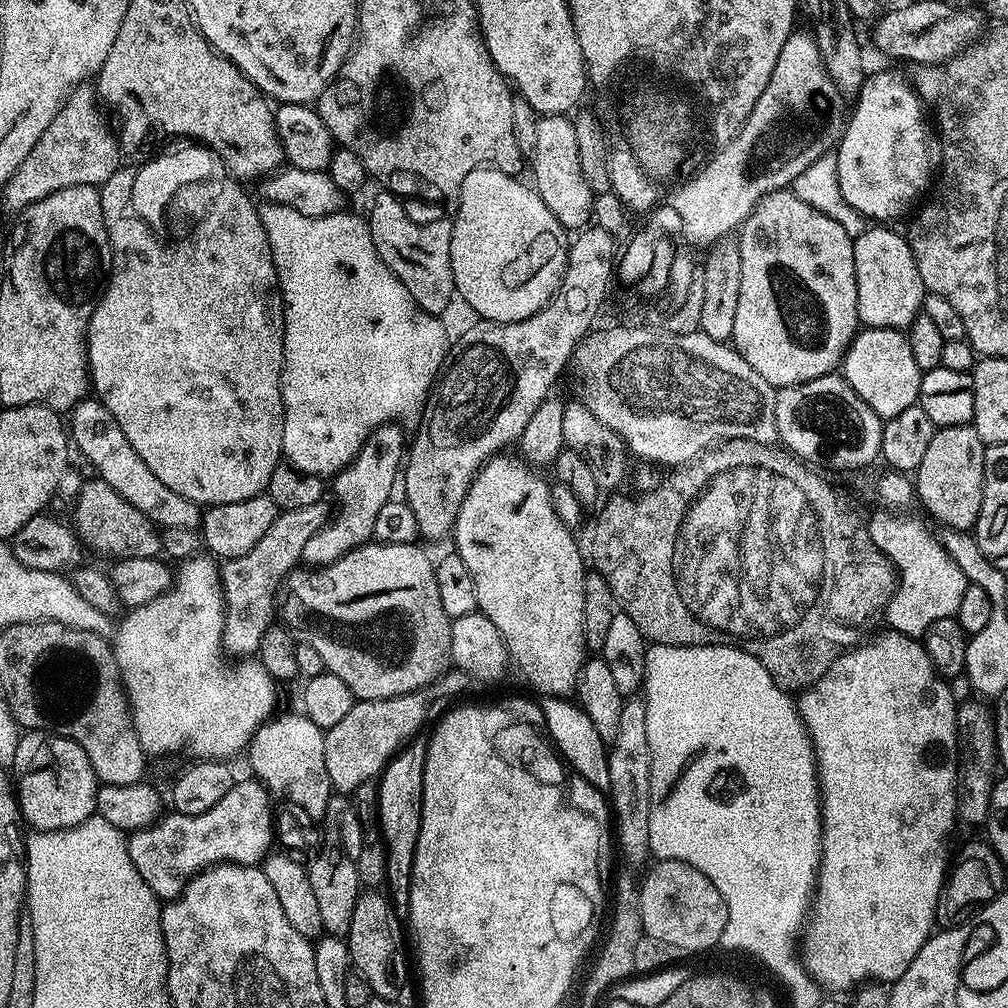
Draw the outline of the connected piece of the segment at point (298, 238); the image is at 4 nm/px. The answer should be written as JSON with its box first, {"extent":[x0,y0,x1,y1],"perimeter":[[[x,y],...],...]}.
{"extent":[259,202,450,478],"perimeter":[[[267,202],[259,205],[260,217],[262,218],[262,226],[266,226],[266,238],[270,242],[270,250],[274,258],[274,266],[278,274],[278,282],[280,283],[280,293],[284,295],[284,365],[282,366],[282,378],[280,379],[280,389],[282,390],[282,402],[284,403],[284,429],[282,430],[282,446],[284,447],[282,456],[287,463],[293,464],[298,470],[302,470],[306,474],[314,474],[321,478],[335,477],[336,473],[344,469],[355,456],[360,453],[362,446],[368,440],[368,435],[375,428],[380,428],[383,424],[391,424],[400,417],[413,412],[419,413],[424,407],[425,400],[428,399],[428,393],[432,391],[433,384],[436,383],[436,377],[440,375],[440,369],[444,366],[444,361],[448,359],[448,350],[450,347],[450,336],[448,340],[448,332],[444,329],[444,320],[438,316],[432,316],[426,310],[422,310],[418,306],[418,302],[414,302],[414,298],[410,298],[410,290],[406,290],[406,286],[402,286],[402,282],[398,282],[398,278],[386,266],[386,262],[382,262],[382,258],[378,258],[378,250],[374,250],[374,242],[370,238],[370,230],[368,229],[368,221],[363,215],[355,216],[349,210],[341,210],[339,212],[331,212],[329,216],[303,216],[298,214],[298,210],[290,210],[290,206],[278,206]]]}

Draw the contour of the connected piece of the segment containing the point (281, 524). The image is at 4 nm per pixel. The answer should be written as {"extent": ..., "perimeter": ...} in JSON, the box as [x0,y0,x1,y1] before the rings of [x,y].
{"extent":[220,502,330,656],"perimeter":[[[321,502],[314,506],[301,506],[298,510],[286,510],[280,512],[275,518],[270,530],[262,534],[262,539],[255,544],[242,558],[223,561],[220,568],[220,586],[224,589],[224,639],[222,648],[225,653],[232,656],[248,656],[259,653],[262,634],[273,627],[275,617],[278,612],[278,593],[281,591],[284,580],[289,572],[301,563],[304,555],[306,542],[310,542],[310,537],[318,532],[325,521],[329,519],[330,508],[327,503]]]}

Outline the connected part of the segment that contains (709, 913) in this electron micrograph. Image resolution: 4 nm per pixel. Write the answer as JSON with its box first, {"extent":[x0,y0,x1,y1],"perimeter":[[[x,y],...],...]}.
{"extent":[639,860,728,954],"perimeter":[[[656,860],[644,881],[639,881],[640,921],[644,935],[658,942],[676,946],[685,954],[700,952],[703,948],[716,948],[720,942],[720,930],[728,915],[722,907],[718,890],[702,874],[702,870],[690,868],[686,862]]]}

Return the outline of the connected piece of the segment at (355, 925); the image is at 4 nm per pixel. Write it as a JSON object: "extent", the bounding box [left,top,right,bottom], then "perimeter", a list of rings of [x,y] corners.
{"extent":[346,891,408,1001],"perimeter":[[[361,891],[346,937],[348,959],[351,967],[381,1000],[399,1001],[408,984],[408,956],[404,953],[406,932],[400,928],[403,928],[402,922],[395,916],[391,899],[383,891]]]}

